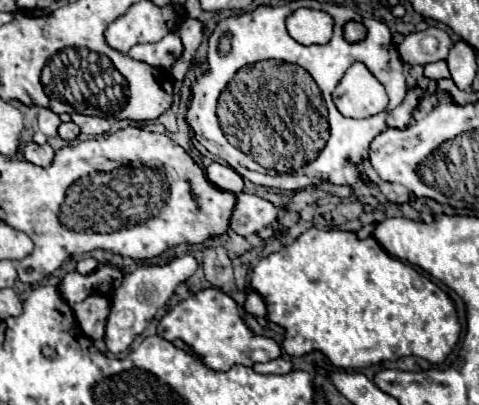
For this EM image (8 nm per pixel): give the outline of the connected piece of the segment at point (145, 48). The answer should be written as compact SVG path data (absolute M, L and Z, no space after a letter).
M170 31L158 43L138 43L130 47L130 51L126 51L130 59L136 59L152 67L160 67L160 69L170 69L172 63L180 57L180 53L182 53L182 43L176 31Z

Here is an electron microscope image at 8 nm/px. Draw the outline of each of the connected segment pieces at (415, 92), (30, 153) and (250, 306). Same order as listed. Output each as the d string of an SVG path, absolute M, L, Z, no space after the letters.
M408 89L408 95L406 95L406 99L402 101L402 105L398 105L394 111L390 111L388 113L388 127L406 127L408 125L408 121L410 121L410 113L412 113L412 109L416 107L416 103L418 103L418 99L422 97L424 93L420 91L420 89Z
M34 141L24 143L22 153L24 153L26 161L30 161L34 165L40 165L40 167L48 167L52 157L54 157L54 149L48 143L46 145L36 145Z
M250 293L246 299L246 311L252 313L254 317L264 317L266 315L266 305L258 293Z

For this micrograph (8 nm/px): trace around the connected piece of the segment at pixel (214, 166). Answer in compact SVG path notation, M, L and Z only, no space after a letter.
M210 163L210 183L222 191L230 191L234 195L238 195L244 189L242 177L230 169L224 167L222 163Z

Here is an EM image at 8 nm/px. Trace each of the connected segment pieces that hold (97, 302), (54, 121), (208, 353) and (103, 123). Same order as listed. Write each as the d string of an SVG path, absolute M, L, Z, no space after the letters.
M90 295L84 301L72 307L74 317L78 319L82 331L92 339L98 341L104 335L106 317L110 313L110 299L104 295Z
M40 109L38 113L38 125L40 125L40 131L46 135L46 137L54 137L56 135L56 129L60 125L60 117L56 113L52 113L50 109Z
M218 287L202 289L194 295L190 295L188 299L178 301L168 311L168 315L162 319L162 323L158 323L158 335L168 341L182 339L184 343L192 345L196 349L196 353L204 359L204 363L208 367L212 367L214 371L228 371L236 363L252 367L258 361L264 363L264 361L278 359L282 355L282 349L274 339L256 335L246 325L246 321L238 313L236 301Z
M72 113L72 121L80 127L80 131L84 135L102 135L110 129L110 121L104 117L90 117L90 115Z

